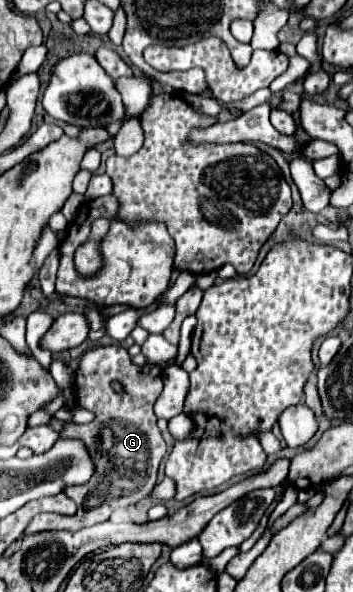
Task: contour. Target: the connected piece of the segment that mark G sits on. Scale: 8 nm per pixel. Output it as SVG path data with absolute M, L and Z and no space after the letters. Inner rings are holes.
M119 343L89 349L81 357L73 385L75 403L91 411L95 419L85 425L65 421L59 437L83 441L83 445L91 455L95 473L85 485L65 487L65 493L77 503L75 515L39 513L29 523L25 533L51 529L79 531L83 527L107 521L115 509L131 507L153 491L157 483L157 469L165 455L165 441L157 427L157 415L153 413L153 405L161 395L161 389L163 389L161 369L133 365L129 353ZM111 381L121 381L125 397L113 393L109 385Z

